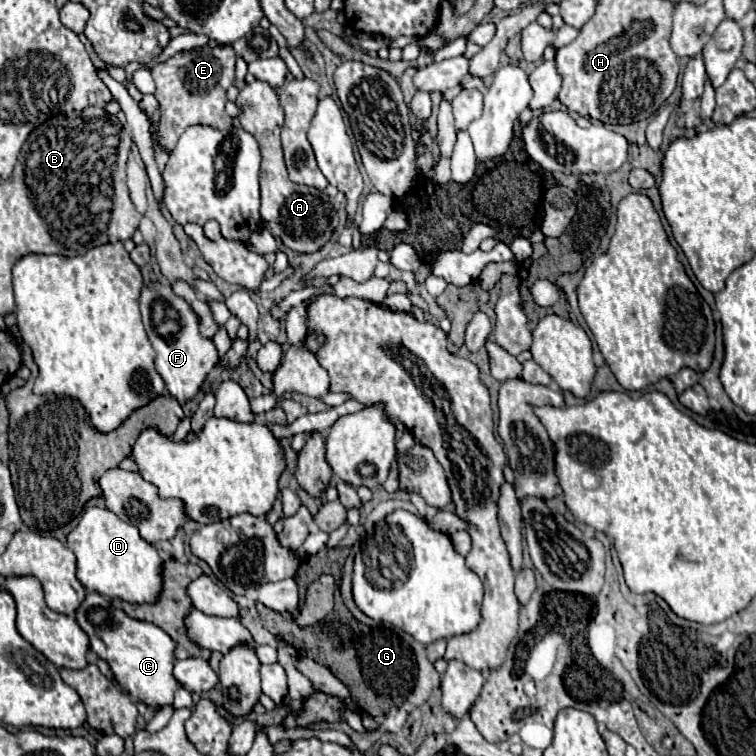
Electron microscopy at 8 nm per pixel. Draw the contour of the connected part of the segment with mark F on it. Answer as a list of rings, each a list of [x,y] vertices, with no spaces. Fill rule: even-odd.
[[[150,281],[142,287],[140,311],[142,311],[144,329],[156,351],[156,359],[154,359],[156,371],[164,379],[168,393],[174,395],[180,403],[194,399],[202,381],[218,363],[214,343],[202,337],[198,331],[198,315],[186,303],[186,299],[182,299],[172,291],[170,283],[162,283],[162,281]]]

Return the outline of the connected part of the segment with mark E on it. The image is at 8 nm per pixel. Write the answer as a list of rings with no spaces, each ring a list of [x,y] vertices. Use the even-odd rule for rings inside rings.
[[[206,45],[200,49],[190,49],[176,53],[164,63],[152,69],[156,81],[156,97],[160,101],[160,137],[166,151],[172,151],[178,137],[190,125],[210,125],[214,129],[226,131],[232,127],[232,117],[224,111],[226,89],[234,83],[234,49],[220,45]]]

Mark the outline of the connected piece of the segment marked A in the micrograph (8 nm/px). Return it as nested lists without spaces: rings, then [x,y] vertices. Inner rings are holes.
[[[254,81],[248,83],[238,99],[236,105],[240,107],[240,123],[242,127],[252,133],[262,151],[262,169],[260,169],[260,193],[262,193],[262,223],[264,227],[280,239],[288,249],[296,253],[312,253],[318,251],[334,233],[338,227],[338,215],[330,203],[330,197],[326,193],[320,193],[314,187],[298,185],[288,179],[288,171],[284,165],[284,155],[282,155],[282,143],[280,143],[280,129],[284,123],[284,109],[280,107],[276,91],[264,83],[264,81]]]

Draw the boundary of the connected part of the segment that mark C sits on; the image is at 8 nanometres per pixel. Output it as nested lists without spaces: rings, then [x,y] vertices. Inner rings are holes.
[[[86,593],[84,601],[74,613],[74,619],[90,637],[90,651],[110,665],[116,681],[134,701],[142,701],[152,707],[172,703],[174,691],[180,687],[180,683],[172,677],[176,645],[168,633],[154,623],[132,619],[124,611],[114,609],[110,599],[100,593]]]

